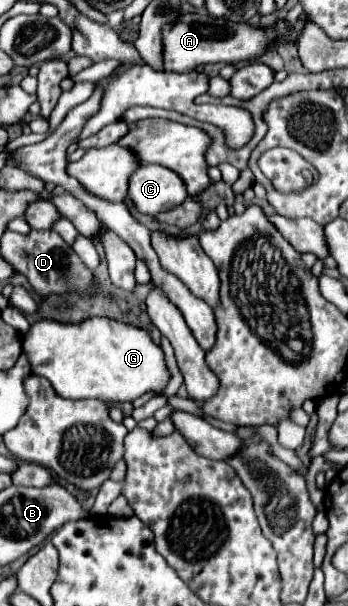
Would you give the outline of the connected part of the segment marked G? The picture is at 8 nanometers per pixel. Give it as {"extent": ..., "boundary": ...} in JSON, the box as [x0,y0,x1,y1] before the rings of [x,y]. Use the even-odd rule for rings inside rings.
{"extent":[22,317,168,403],"boundary":[[[88,317],[80,323],[60,323],[54,319],[40,319],[24,333],[22,351],[26,353],[32,375],[40,375],[50,381],[52,389],[64,399],[102,399],[106,403],[134,401],[146,391],[164,391],[168,383],[168,369],[164,363],[164,353],[152,343],[144,329],[120,323],[108,317]]]}

